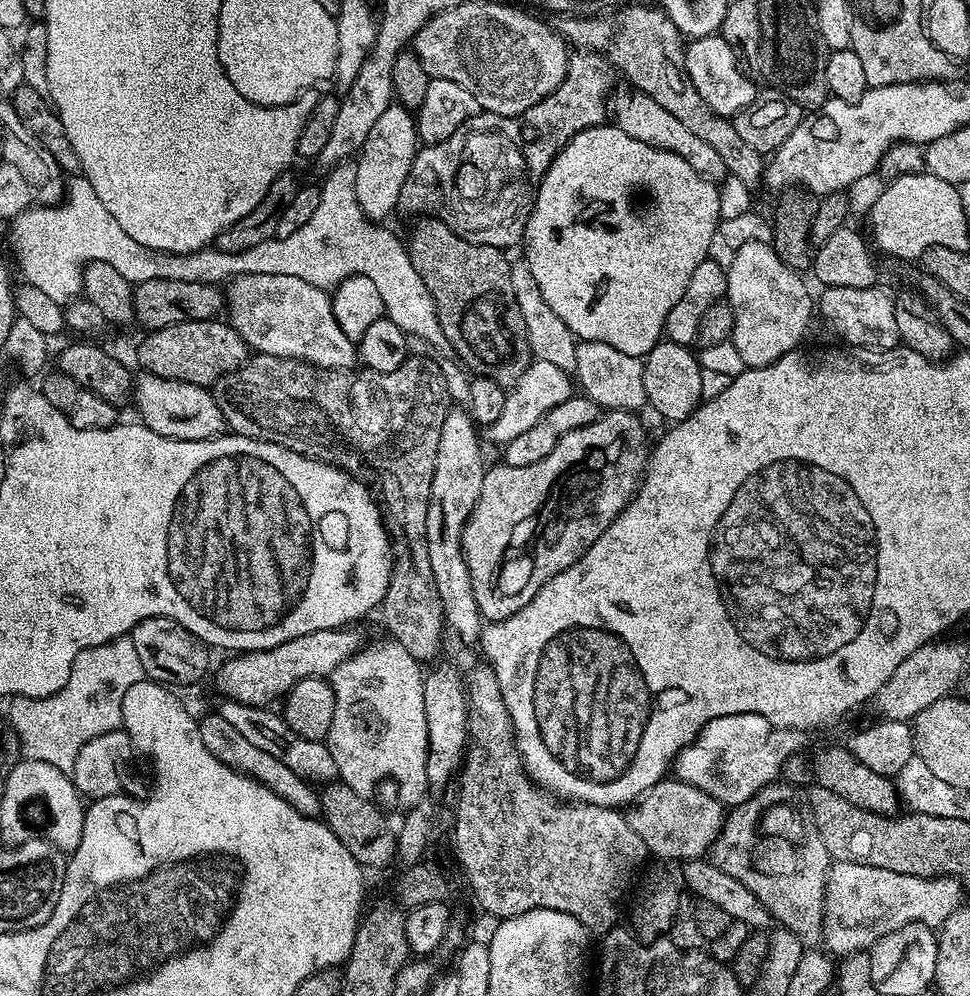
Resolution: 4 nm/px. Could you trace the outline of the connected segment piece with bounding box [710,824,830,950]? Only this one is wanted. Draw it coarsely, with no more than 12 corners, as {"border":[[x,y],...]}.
{"border":[[725,824],[710,847],[718,870],[738,878],[805,949],[823,941],[830,860],[806,878],[768,880],[748,868]]}

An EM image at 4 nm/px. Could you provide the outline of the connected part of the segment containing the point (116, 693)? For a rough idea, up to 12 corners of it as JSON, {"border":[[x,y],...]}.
{"border":[[128,636],[82,650],[63,688],[17,696],[27,759],[71,773],[145,679]]}

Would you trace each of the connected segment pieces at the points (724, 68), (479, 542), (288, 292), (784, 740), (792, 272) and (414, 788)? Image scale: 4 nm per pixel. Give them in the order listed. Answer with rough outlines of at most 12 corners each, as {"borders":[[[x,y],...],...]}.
{"borders":[[[719,34],[683,49],[702,102],[735,118],[758,95]],[[572,429],[541,461],[500,462],[462,530],[481,617],[501,619],[494,586],[523,520],[588,440]],[[294,275],[229,283],[228,323],[259,355],[353,369],[325,289]],[[743,712],[706,722],[675,779],[744,806],[801,751],[801,729]],[[769,243],[727,265],[745,367],[797,349],[814,298]],[[391,638],[332,671],[337,777],[429,791],[421,665]]]}

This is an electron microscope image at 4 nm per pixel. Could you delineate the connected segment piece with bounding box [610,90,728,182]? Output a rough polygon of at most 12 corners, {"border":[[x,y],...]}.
{"border":[[639,90],[611,93],[610,120],[630,138],[728,176],[722,157]]}

